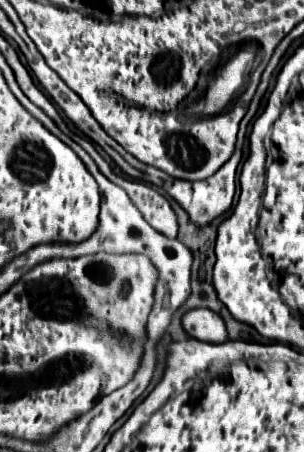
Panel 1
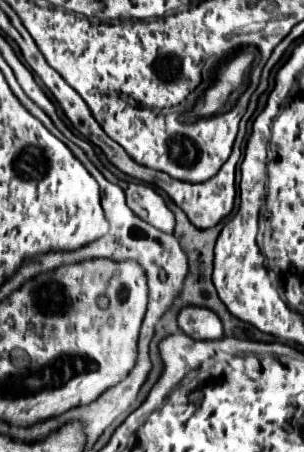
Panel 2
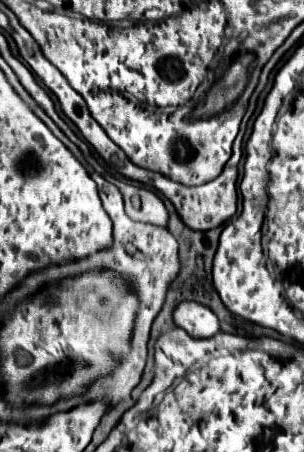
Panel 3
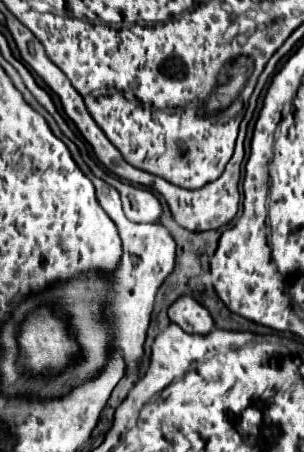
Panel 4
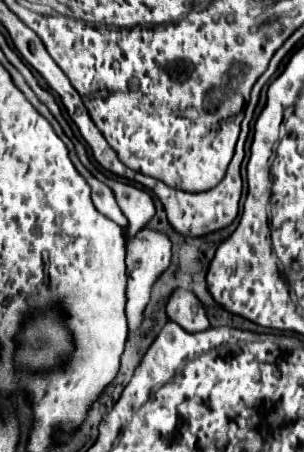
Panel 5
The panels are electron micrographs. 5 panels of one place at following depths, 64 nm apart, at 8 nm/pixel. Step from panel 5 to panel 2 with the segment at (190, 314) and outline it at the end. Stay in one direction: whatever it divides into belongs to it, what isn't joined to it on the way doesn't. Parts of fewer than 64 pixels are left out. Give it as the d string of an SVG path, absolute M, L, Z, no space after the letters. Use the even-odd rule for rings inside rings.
M184 306L178 314L178 326L196 340L218 340L224 336L220 318L202 306Z

